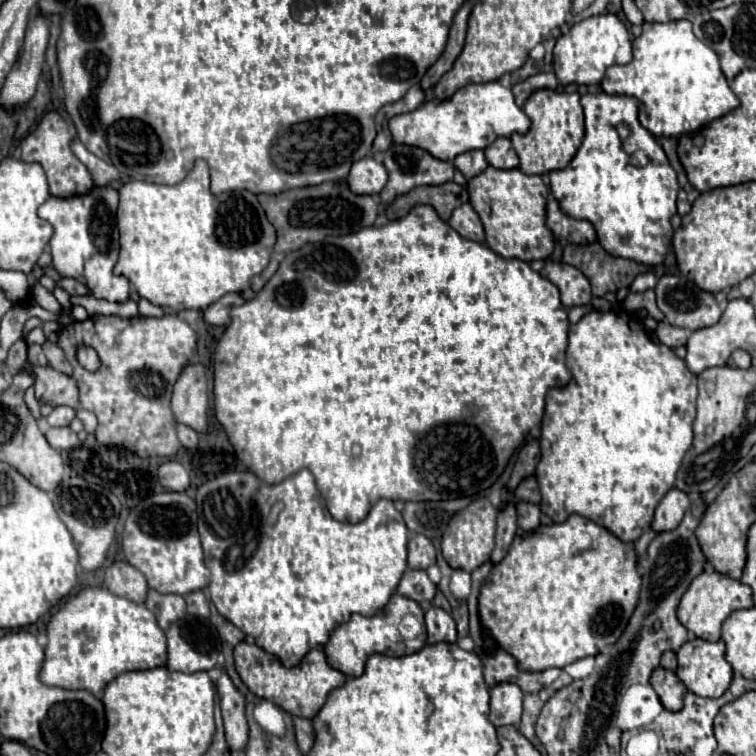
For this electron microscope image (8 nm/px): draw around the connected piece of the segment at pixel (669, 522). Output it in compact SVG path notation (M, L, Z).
M672 488L672 490L662 498L660 506L656 508L652 528L654 528L656 532L660 532L660 530L672 530L672 526L678 526L680 520L684 518L688 506L690 506L688 494L682 492L682 490L678 490L678 488Z

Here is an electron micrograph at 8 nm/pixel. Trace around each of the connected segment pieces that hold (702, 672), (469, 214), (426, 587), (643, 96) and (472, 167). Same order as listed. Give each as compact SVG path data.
M690 640L676 652L676 656L676 674L690 692L704 698L718 698L728 690L734 672L724 658L722 640Z
M462 204L452 212L452 218L448 224L464 238L474 240L474 242L484 242L484 228L482 222L476 214L476 210L470 204Z
M406 570L400 584L398 584L398 590L396 590L400 596L406 596L406 598L412 598L416 600L418 604L424 602L424 600L432 600L434 594L436 594L436 586L430 582L428 574L424 570Z
M644 22L642 34L632 40L634 60L626 66L610 66L602 90L608 94L628 94L640 98L640 124L654 136L680 136L738 108L738 98L730 90L718 56L692 32L692 22Z
M470 150L470 152L458 154L454 158L454 166L456 166L456 170L460 170L470 180L470 178L478 176L480 172L484 172L488 168L488 162L486 162L482 150Z

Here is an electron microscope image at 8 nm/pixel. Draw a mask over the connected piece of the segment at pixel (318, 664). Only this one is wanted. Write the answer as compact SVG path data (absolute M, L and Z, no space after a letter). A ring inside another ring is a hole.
M240 642L234 648L234 660L236 660L236 670L242 678L242 682L258 696L264 700L274 702L276 706L280 706L282 710L286 710L292 716L300 716L300 718L308 718L312 720L318 710L322 708L322 704L326 702L330 690L342 686L346 682L346 676L338 670L334 670L324 654L324 648L312 648L304 660L292 668L286 668L280 658L276 658L270 652L262 652L262 648L258 648L254 642Z

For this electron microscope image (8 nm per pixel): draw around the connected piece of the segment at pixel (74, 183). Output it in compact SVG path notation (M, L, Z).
M48 112L40 124L22 140L22 160L24 162L38 162L48 174L48 186L50 194L58 198L70 198L70 196L80 196L92 190L92 176L88 168L72 154L72 140L76 138L76 128L72 122L66 122L58 112Z

